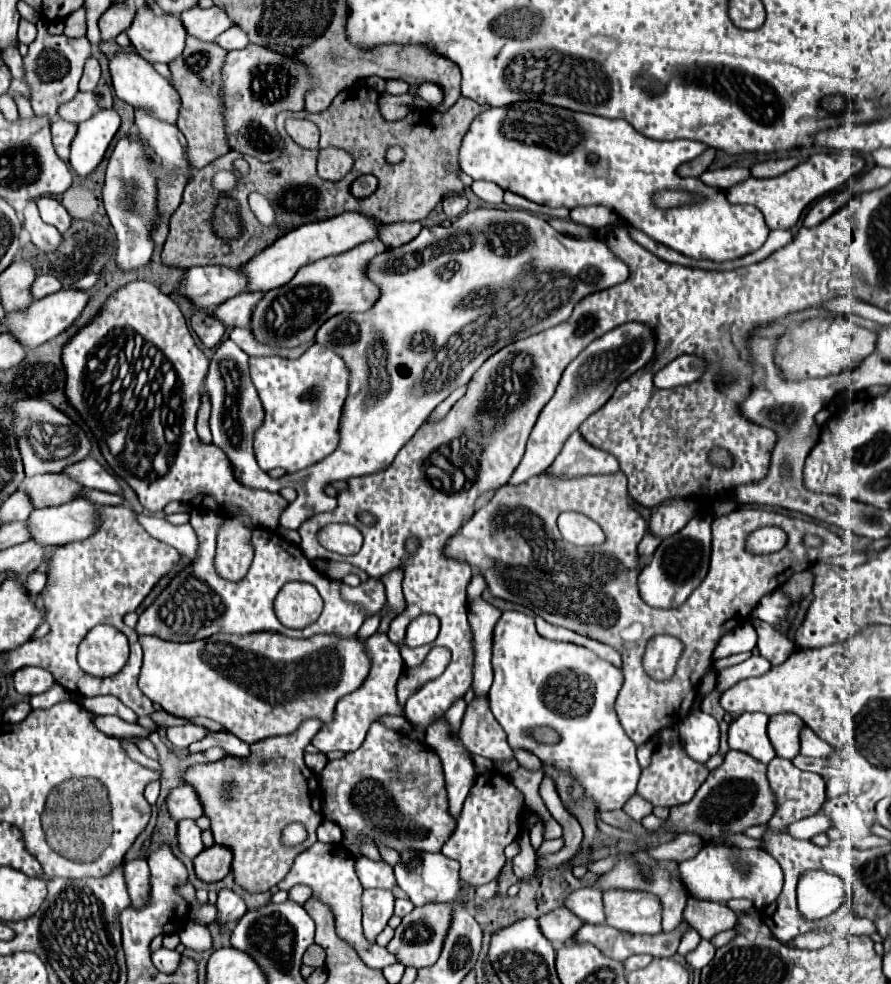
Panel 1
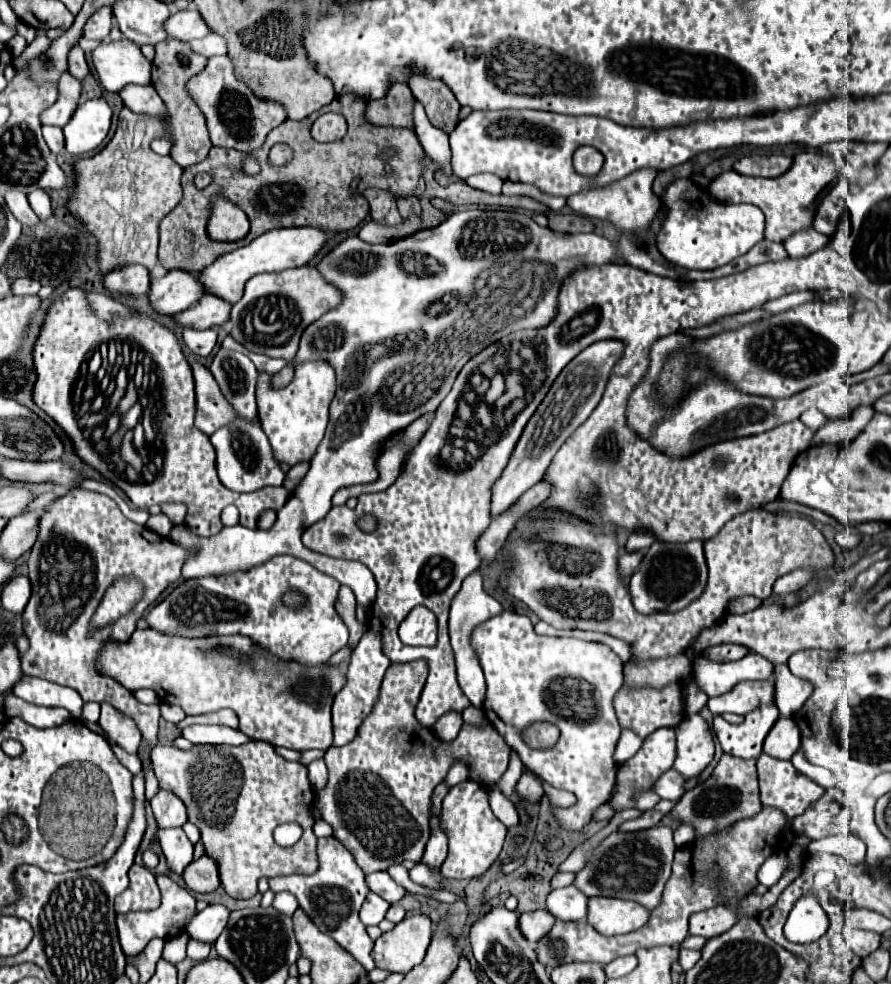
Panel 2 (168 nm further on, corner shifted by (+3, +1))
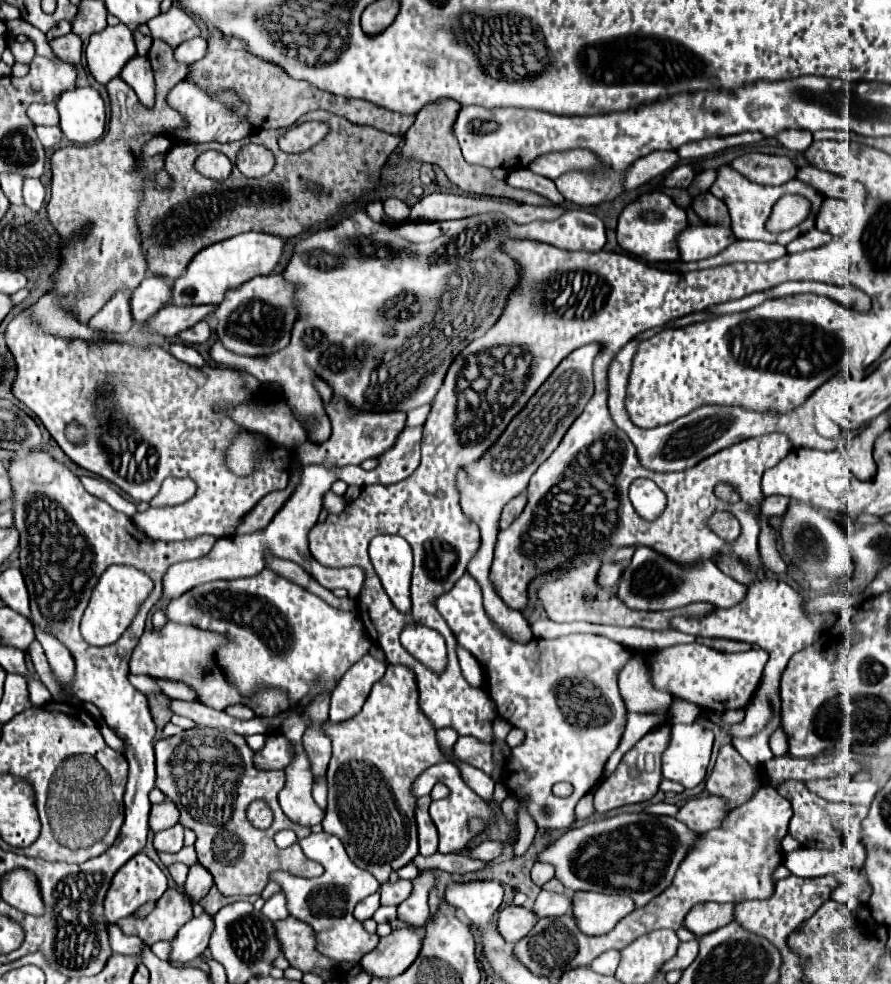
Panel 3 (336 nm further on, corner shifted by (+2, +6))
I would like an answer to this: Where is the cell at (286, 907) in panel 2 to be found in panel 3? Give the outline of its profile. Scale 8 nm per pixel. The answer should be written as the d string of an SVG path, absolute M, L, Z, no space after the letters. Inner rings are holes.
M283 892L271 896L271 898L265 902L265 906L263 906L261 912L263 912L269 920L273 920L273 922L287 918L289 912L287 912L287 908L285 908L285 896L283 896Z

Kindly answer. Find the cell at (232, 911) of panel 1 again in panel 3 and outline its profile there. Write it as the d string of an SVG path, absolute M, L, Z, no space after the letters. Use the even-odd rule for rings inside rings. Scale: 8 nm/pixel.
M203 912L201 916L189 920L181 932L171 940L169 962L187 964L193 958L201 956L207 948L207 940L211 936L211 914Z

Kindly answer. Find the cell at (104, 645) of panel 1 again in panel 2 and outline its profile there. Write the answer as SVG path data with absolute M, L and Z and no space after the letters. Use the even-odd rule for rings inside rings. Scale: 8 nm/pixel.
M136 629L126 643L106 641L98 653L96 667L102 675L110 675L126 689L154 689L158 699L168 705L178 705L186 715L212 713L230 707L240 719L240 731L250 739L262 739L276 747L288 749L328 749L332 745L332 717L330 707L336 693L346 685L346 673L330 663L304 665L300 661L286 661L270 651L258 647L244 635L214 635L204 639L184 639L178 635L164 635L154 629Z

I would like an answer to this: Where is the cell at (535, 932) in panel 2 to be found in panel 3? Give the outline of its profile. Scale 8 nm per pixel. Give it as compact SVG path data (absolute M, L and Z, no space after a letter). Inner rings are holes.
M509 904L499 912L497 930L507 942L519 942L535 926L535 914L529 908Z

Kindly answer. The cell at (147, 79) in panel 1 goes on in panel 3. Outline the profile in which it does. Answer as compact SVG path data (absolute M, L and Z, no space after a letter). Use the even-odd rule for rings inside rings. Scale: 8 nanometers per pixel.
M125 24L107 26L105 30L93 34L85 48L87 66L99 84L107 84L111 78L119 76L127 60L137 54L133 34Z

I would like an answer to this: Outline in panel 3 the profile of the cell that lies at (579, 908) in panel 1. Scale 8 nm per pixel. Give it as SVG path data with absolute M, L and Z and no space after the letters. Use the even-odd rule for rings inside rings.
M541 890L539 896L535 898L531 910L535 912L537 918L557 918L557 916L569 914L569 910L571 910L571 892L555 894L555 892Z

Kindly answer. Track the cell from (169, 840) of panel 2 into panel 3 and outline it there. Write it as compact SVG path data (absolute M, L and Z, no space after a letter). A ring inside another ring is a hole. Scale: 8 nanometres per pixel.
M175 824L173 828L155 834L153 846L157 852L179 852L183 848L183 826Z

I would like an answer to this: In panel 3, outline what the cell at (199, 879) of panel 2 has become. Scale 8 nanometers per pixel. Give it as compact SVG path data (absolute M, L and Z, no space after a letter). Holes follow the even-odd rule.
M195 864L189 868L183 892L191 902L199 902L209 892L211 886L213 886L213 876L201 864Z

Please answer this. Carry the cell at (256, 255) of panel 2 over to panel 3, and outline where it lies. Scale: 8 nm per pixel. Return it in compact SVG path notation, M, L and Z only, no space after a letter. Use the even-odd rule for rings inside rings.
M247 232L233 236L231 240L221 240L197 252L185 272L173 282L173 292L169 298L171 306L191 306L191 304L219 304L227 288L235 288L259 274L269 274L281 260L285 240L279 236L267 236L259 232Z

